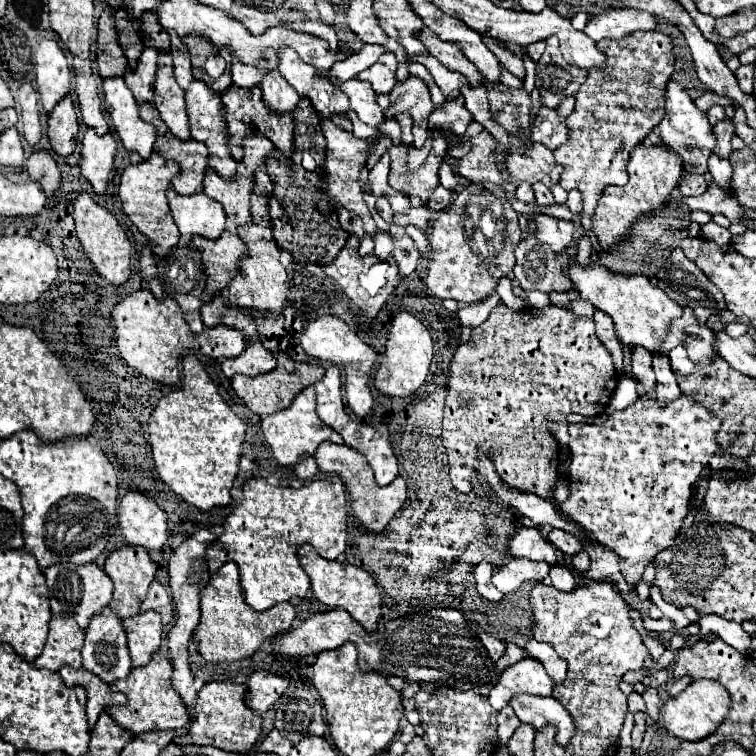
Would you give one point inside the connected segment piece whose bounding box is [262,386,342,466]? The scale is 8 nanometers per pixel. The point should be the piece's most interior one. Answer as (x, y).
(294, 433)

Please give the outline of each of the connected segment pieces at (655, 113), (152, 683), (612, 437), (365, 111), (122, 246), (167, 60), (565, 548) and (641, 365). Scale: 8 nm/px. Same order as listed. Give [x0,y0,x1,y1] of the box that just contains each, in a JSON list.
[[554,30,676,216],[106,652,192,734],[556,394,720,586],[340,78,384,128],[74,194,130,286],[154,52,190,138],[546,530,582,556],[632,348,656,390]]

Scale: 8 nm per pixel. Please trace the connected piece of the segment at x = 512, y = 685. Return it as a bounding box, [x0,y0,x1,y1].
[488,658,554,710]

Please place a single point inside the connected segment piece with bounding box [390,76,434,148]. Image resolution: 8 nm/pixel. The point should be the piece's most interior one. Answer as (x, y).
(413, 95)

